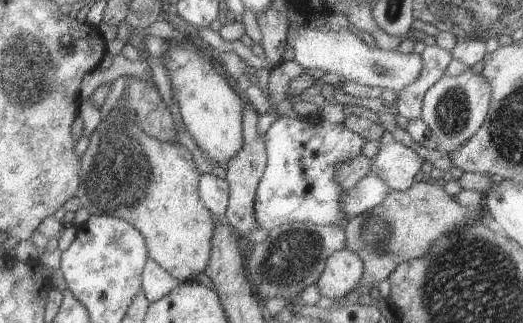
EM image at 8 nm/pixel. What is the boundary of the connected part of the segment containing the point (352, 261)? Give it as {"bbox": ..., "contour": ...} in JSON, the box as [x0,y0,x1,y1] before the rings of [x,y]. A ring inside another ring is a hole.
{"bbox":[317,249,363,300],"contour":[[[344,249],[329,256],[317,286],[323,297],[340,300],[355,290],[363,276],[361,258],[355,252]]]}

